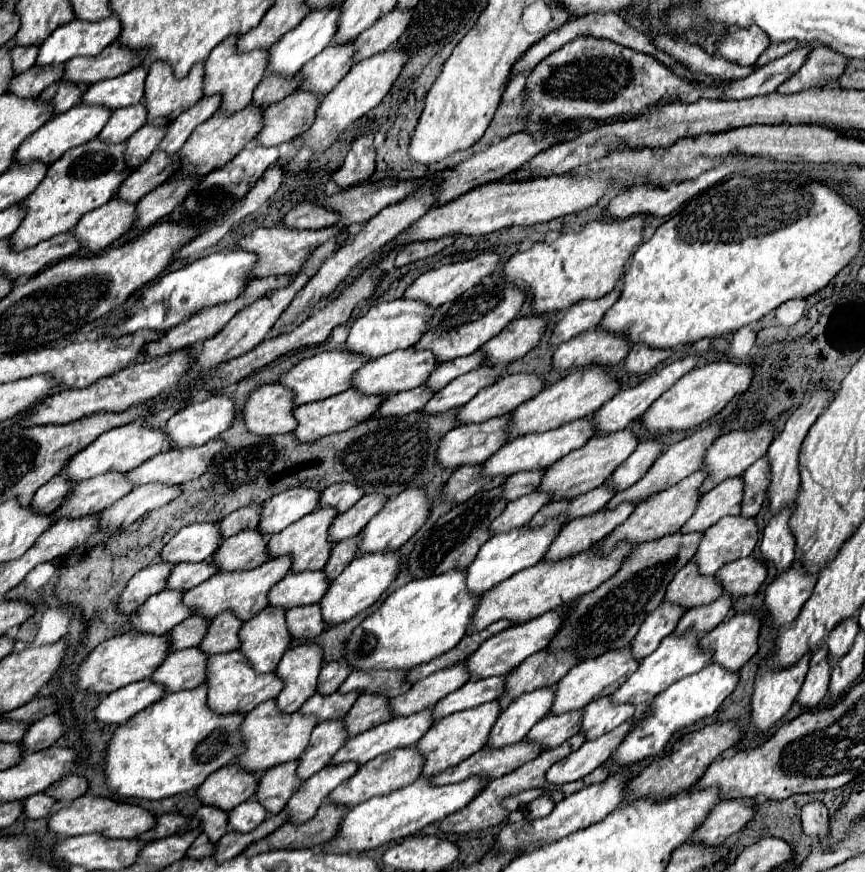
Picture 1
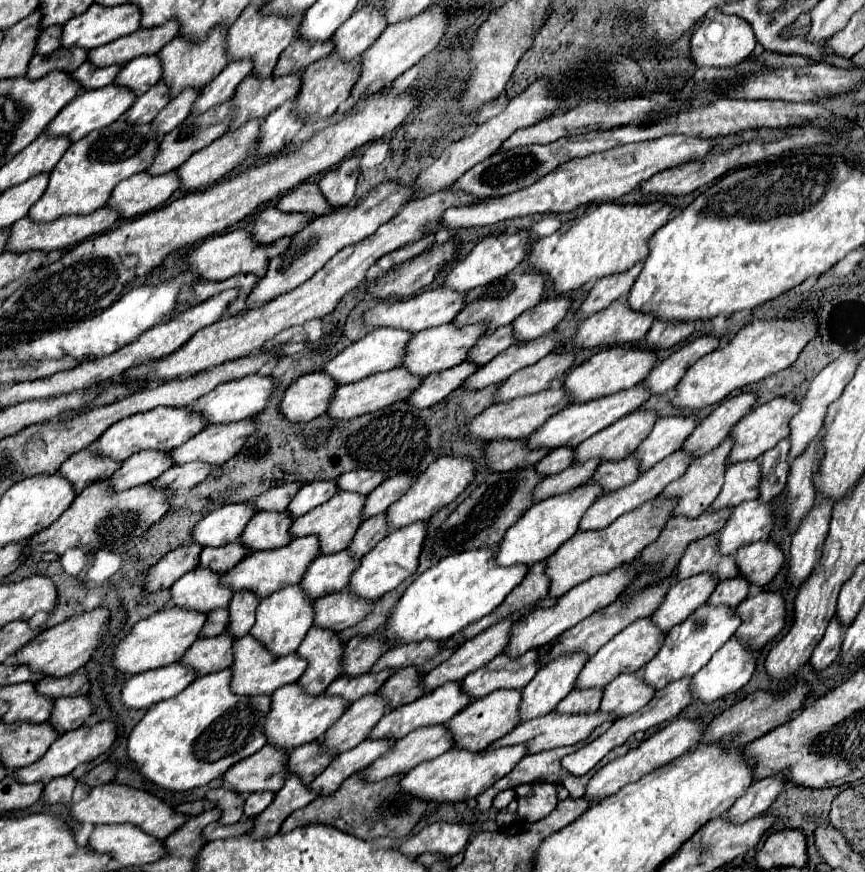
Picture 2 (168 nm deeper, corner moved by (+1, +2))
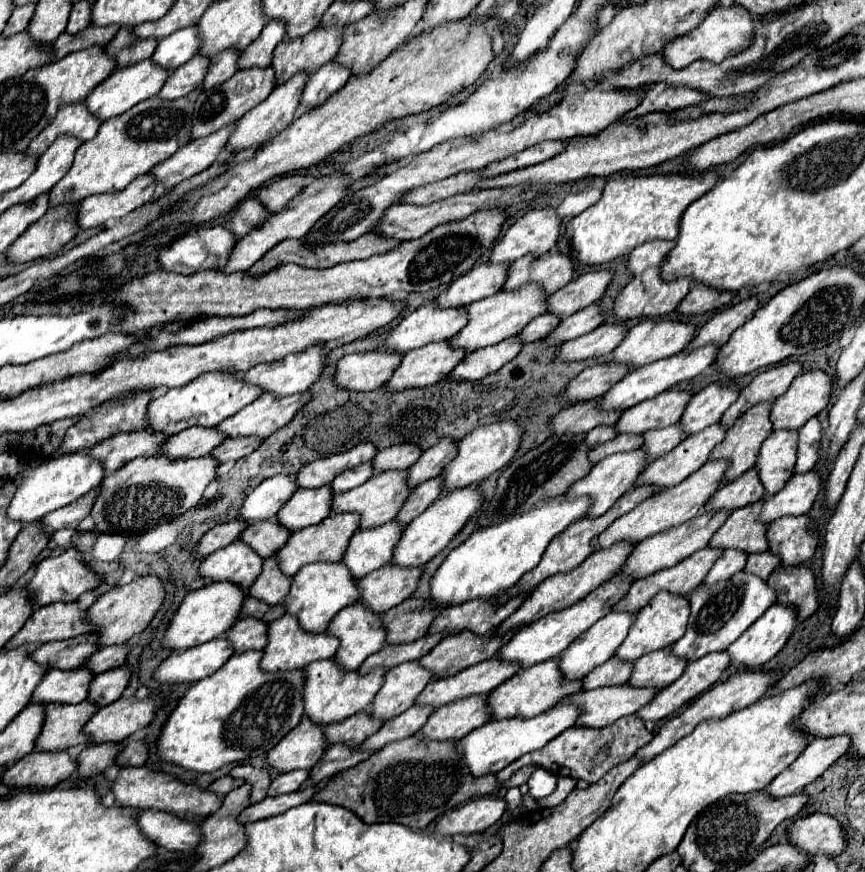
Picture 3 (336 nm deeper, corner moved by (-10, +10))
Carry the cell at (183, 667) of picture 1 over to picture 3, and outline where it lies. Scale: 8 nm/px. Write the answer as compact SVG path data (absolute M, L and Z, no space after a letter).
M239 618L223 636L235 652L263 650L267 644L267 624L257 618Z

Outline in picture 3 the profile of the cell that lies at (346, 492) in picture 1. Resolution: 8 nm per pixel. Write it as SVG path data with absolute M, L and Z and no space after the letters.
M399 444L399 448L387 448L379 452L373 460L373 472L387 472L387 470L407 470L415 460L421 456L419 448L411 448L411 444Z

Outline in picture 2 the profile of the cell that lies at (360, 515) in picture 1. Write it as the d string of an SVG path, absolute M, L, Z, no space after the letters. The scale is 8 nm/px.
M394 476L394 478L388 478L386 482L382 482L378 488L374 488L366 498L364 518L386 512L388 506L394 504L412 486L412 480L414 480L412 476Z

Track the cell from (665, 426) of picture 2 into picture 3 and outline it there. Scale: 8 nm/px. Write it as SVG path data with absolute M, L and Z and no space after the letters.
M709 384L707 388L703 388L699 394L695 394L681 420L679 420L679 428L685 436L693 436L699 430L705 430L707 426L713 426L719 422L721 414L737 400L739 390L731 388L731 386L719 386L719 384Z

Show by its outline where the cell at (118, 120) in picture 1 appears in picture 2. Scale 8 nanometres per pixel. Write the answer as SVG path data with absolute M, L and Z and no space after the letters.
M160 80L154 84L144 96L138 96L134 106L126 112L126 120L134 124L146 124L156 118L156 114L168 104L168 88L164 88L164 82Z

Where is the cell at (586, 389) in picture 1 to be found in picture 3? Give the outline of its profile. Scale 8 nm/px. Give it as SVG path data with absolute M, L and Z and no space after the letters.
M673 318L645 320L645 322L639 322L637 326L633 326L627 332L623 342L611 352L609 362L627 364L631 370L637 370L641 366L647 366L647 364L653 364L657 360L663 360L663 358L679 354L685 348L685 344L693 338L693 334L695 334L695 326L693 324L685 324L685 322L679 322L679 320L673 320Z

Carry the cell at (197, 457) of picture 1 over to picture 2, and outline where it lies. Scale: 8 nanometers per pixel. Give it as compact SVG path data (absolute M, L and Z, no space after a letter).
M254 418L238 420L232 424L214 424L212 428L204 428L200 434L190 438L186 444L174 448L170 452L174 464L194 462L202 460L208 464L224 464L240 448L246 444L246 440L256 434L256 422Z

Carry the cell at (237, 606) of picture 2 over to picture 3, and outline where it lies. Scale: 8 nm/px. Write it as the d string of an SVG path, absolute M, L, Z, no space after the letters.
M267 558L263 564L263 572L259 574L259 578L255 580L255 584L249 590L249 596L267 602L269 606L281 604L283 596L287 594L287 584L291 582L289 576L283 576L277 560L275 558Z

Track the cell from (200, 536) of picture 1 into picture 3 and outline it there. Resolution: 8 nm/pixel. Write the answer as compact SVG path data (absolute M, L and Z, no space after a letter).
M277 474L275 478L267 478L251 494L247 494L243 506L239 508L237 520L243 520L245 524L269 520L295 492L297 488L293 476Z

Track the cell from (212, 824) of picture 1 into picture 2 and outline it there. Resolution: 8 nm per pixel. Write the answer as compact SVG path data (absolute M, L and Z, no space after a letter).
M212 788L206 794L206 800L214 802L220 810L222 810L222 824L234 824L242 818L242 810L244 810L244 796L240 796L238 792L234 792L232 788Z

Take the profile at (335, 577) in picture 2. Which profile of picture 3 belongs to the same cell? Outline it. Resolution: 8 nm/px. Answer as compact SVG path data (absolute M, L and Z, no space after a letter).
M391 520L379 528L355 532L341 562L357 580L367 576L369 572L385 566L391 560L391 552L399 542L401 530L403 528L399 528L399 524Z

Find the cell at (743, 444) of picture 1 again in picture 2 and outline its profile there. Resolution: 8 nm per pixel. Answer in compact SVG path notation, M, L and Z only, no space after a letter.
M778 396L754 410L750 410L734 428L732 428L732 438L734 438L734 448L732 448L732 456L728 458L728 464L736 464L736 462L744 462L744 460L756 460L758 456L762 456L766 450L770 450L772 446L776 446L776 442L780 442L782 438L788 436L790 428L790 420L792 416L800 410L800 402L796 402L792 396Z

